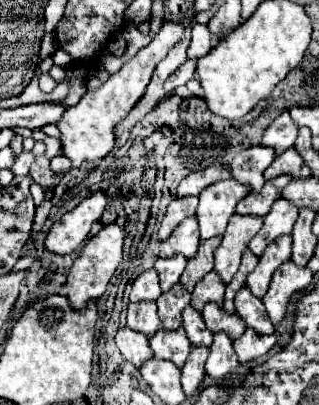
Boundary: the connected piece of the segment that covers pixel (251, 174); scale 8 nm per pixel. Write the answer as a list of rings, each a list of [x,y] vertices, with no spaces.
[[[254,145],[240,151],[230,163],[230,173],[236,181],[248,183],[254,191],[260,191],[264,185],[264,171],[274,161],[276,153],[266,145]]]

